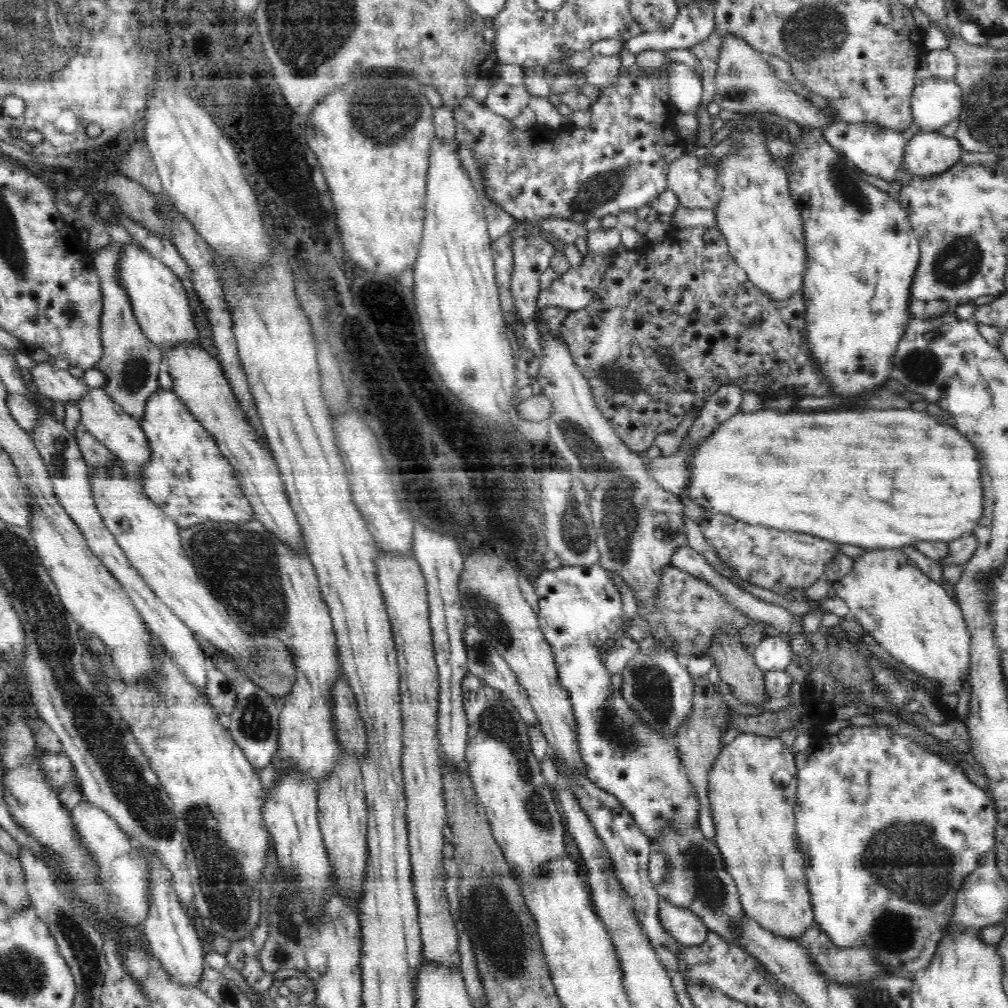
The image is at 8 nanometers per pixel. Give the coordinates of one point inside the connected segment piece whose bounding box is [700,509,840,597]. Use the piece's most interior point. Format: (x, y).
(782, 561)

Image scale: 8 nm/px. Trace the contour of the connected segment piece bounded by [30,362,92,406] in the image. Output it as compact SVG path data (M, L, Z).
M48 362L38 363L30 373L39 392L51 401L79 406L79 401L92 389L83 377L76 378L68 370L57 369Z

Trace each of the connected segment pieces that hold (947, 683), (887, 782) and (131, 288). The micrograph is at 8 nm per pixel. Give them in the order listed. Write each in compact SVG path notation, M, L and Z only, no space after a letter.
M871 548L864 549L863 553L860 556L857 556L853 559L852 570L850 570L843 579L833 582L833 587L836 590L838 596L846 602L849 606L849 610L851 612L851 616L855 619L859 620L861 626L870 634L872 638L878 642L886 652L892 655L896 660L900 660L906 666L910 667L915 672L922 675L924 678L932 679L933 681L938 681L940 686L938 686L934 690L937 694L957 694L958 690L960 690L960 686L962 686L963 680L969 680L970 678L970 666L971 664L971 656L970 656L970 637L971 632L968 632L967 624L965 623L963 612L959 607L958 603L956 603L955 598L952 598L948 595L948 592L942 587L942 584L938 584L934 580L930 579L930 577L922 572L918 567L910 564L910 559L906 556L906 553L902 551L902 548Z
M850 725L846 728L842 728L842 730L836 734L826 734L824 732L813 733L811 734L811 743L809 744L809 747L806 750L801 750L799 753L794 754L794 764L797 766L797 798L794 808L796 821L795 827L799 840L799 851L804 857L807 886L810 892L813 909L813 921L820 927L820 930L822 930L826 936L830 937L830 941L834 943L834 945L846 949L855 947L872 949L872 951L877 954L875 956L875 961L882 968L890 970L890 976L912 980L919 971L929 965L931 958L934 957L936 948L942 938L942 933L947 928L947 925L951 924L950 921L952 921L956 896L958 896L958 892L960 892L964 880L968 878L968 873L972 872L976 867L979 867L980 859L984 856L985 852L988 852L995 846L994 834L996 828L996 808L990 803L990 798L988 798L984 789L981 789L972 783L972 781L968 779L966 773L962 772L955 762L948 761L948 758L941 756L941 754L930 752L927 748L920 746L917 742L912 742L911 738L906 738L905 736L900 736L894 732L890 732L886 726L855 727Z
M122 244L122 258L118 264L118 277L126 289L132 311L142 332L161 350L180 344L197 344L200 332L196 328L188 292L182 281L160 259L153 257L142 246Z

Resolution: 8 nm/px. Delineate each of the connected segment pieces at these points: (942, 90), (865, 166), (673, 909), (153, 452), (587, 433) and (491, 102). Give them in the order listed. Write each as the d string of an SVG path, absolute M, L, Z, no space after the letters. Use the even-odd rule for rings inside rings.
M925 79L914 87L910 108L913 123L920 131L937 132L959 118L963 108L963 92L955 79Z
M834 121L820 130L823 139L836 150L843 153L848 160L872 176L878 176L891 182L896 178L896 170L903 165L904 149L907 147L909 133L880 127L876 123L846 123Z
M664 900L659 903L659 918L662 927L680 946L694 947L703 944L710 931L694 912Z
M159 388L148 399L141 428L150 447L151 462L142 468L142 489L181 529L206 520L248 522L255 512L242 492L234 468L173 390Z
M538 317L532 321L537 332L541 334L539 343L542 354L537 382L542 387L543 395L551 401L554 413L547 420L550 439L554 442L556 450L562 454L562 458L568 462L568 468L579 476L582 485L589 493L596 547L600 557L599 564L607 571L615 572L630 587L640 607L648 600L654 600L654 596L658 598L656 586L660 584L662 570L672 563L672 556L678 548L687 546L682 498L662 488L647 470L648 462L645 458L630 450L630 447L615 434L609 421L604 419L595 406L590 385L572 360L569 348L560 343L554 337L554 333L550 333L542 323L538 323Z
M497 83L489 88L484 104L492 112L512 120L528 106L530 96L525 85Z

